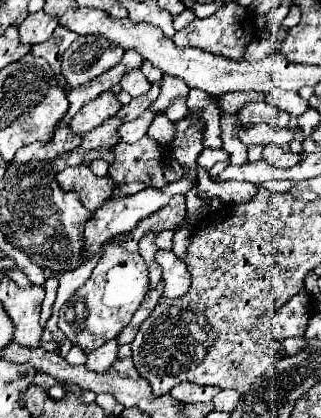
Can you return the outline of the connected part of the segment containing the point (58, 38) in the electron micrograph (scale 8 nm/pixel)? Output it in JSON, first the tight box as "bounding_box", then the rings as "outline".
{"bounding_box":[30,26,78,88],"outline":[[[58,26],[54,30],[54,34],[42,42],[42,44],[34,44],[30,54],[34,56],[42,56],[48,60],[48,64],[52,66],[54,74],[56,74],[56,80],[62,88],[66,88],[66,80],[62,78],[62,72],[60,72],[60,64],[62,64],[62,54],[68,50],[68,46],[78,38],[78,34],[74,34],[72,30],[66,30],[64,26]]]}

